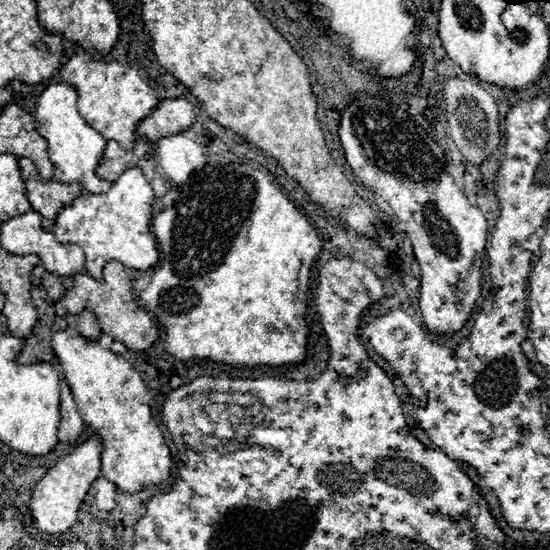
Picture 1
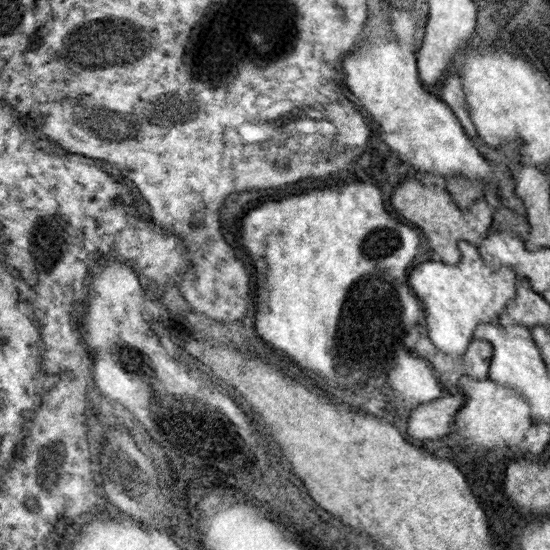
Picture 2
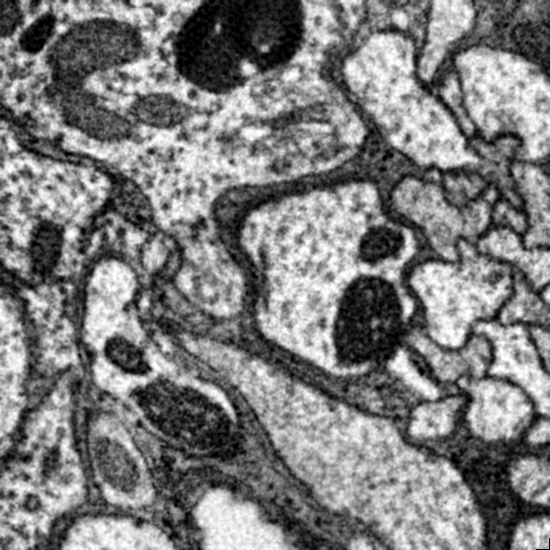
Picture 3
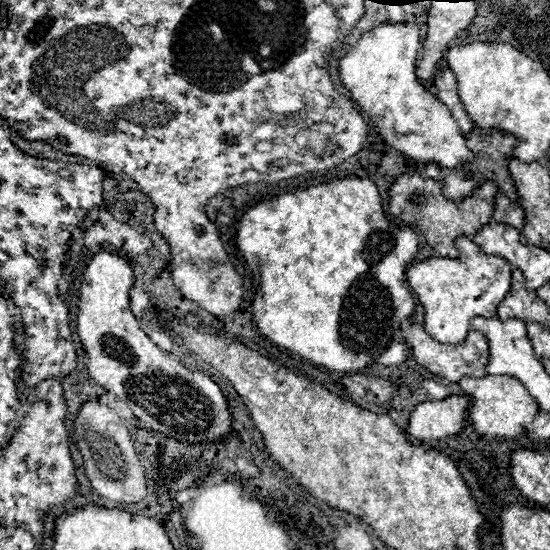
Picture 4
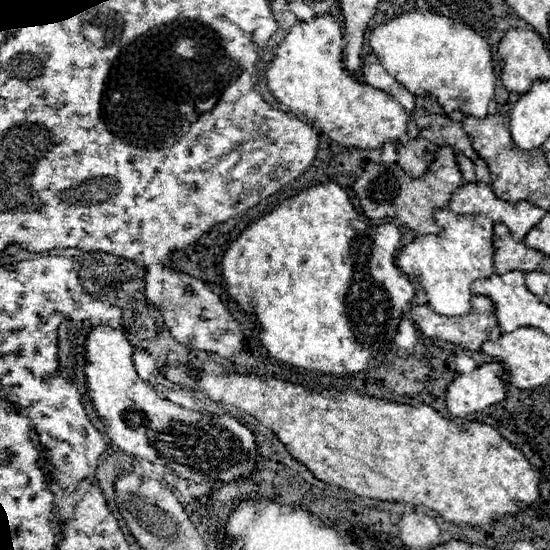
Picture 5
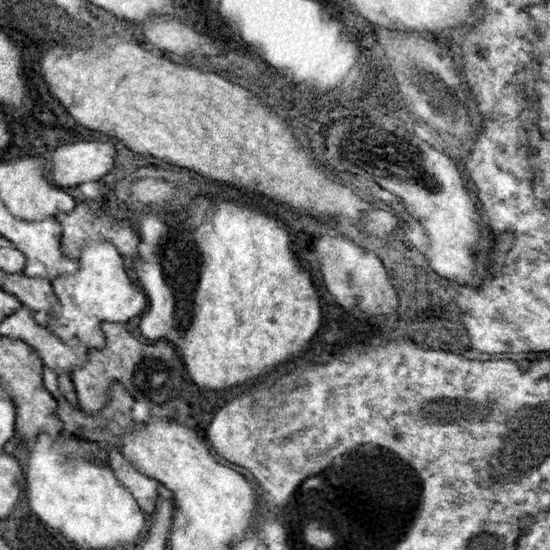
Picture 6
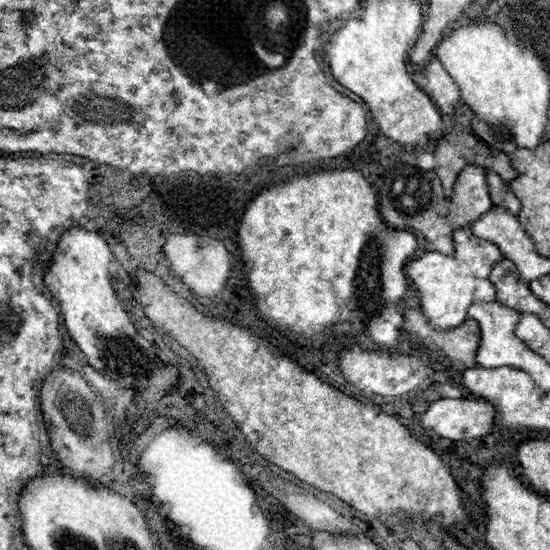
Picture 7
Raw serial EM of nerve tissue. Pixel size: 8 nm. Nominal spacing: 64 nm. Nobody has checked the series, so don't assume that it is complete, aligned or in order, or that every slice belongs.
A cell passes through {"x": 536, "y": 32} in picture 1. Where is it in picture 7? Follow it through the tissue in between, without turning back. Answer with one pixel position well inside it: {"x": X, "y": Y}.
{"x": 92, "y": 535}

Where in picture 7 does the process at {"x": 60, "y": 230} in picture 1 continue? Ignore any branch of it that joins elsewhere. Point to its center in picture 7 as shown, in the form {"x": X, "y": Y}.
{"x": 448, "y": 284}

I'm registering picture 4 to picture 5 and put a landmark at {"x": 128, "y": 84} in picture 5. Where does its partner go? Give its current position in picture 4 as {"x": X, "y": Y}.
{"x": 202, "y": 22}

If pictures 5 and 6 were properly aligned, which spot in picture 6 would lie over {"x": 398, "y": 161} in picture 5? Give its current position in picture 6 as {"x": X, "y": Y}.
{"x": 131, "y": 399}

